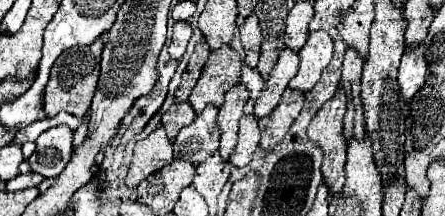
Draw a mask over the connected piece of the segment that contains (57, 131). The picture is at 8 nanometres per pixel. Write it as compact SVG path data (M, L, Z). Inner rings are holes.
M67 125L53 127L39 135L37 149L29 157L29 165L43 177L57 177L71 159L73 131Z

